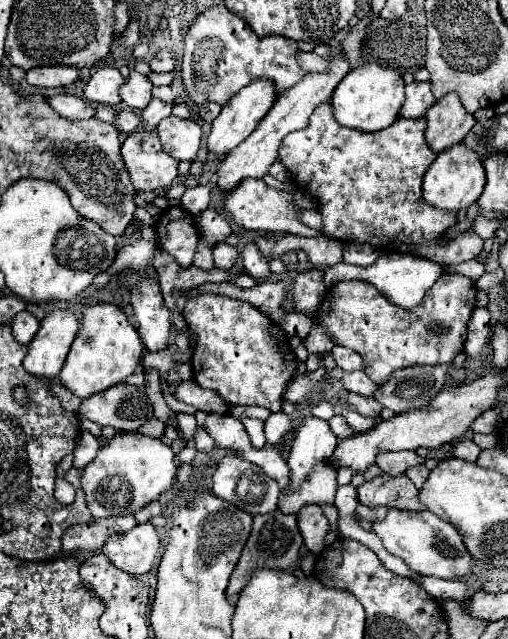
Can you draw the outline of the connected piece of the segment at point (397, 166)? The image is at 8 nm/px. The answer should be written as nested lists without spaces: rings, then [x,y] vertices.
[[[319,104],[309,120],[305,130],[291,132],[283,138],[279,146],[279,161],[291,174],[291,180],[307,194],[311,194],[319,202],[319,212],[323,216],[321,234],[329,238],[337,238],[341,242],[359,242],[371,244],[385,252],[401,252],[423,256],[439,266],[461,264],[467,260],[475,260],[483,250],[483,238],[473,230],[459,234],[449,240],[445,234],[451,226],[457,224],[457,212],[445,212],[441,208],[433,208],[423,200],[421,184],[423,174],[437,154],[425,142],[425,118],[403,118],[399,116],[389,128],[377,132],[361,132],[353,128],[341,126],[333,118],[331,104]]]

